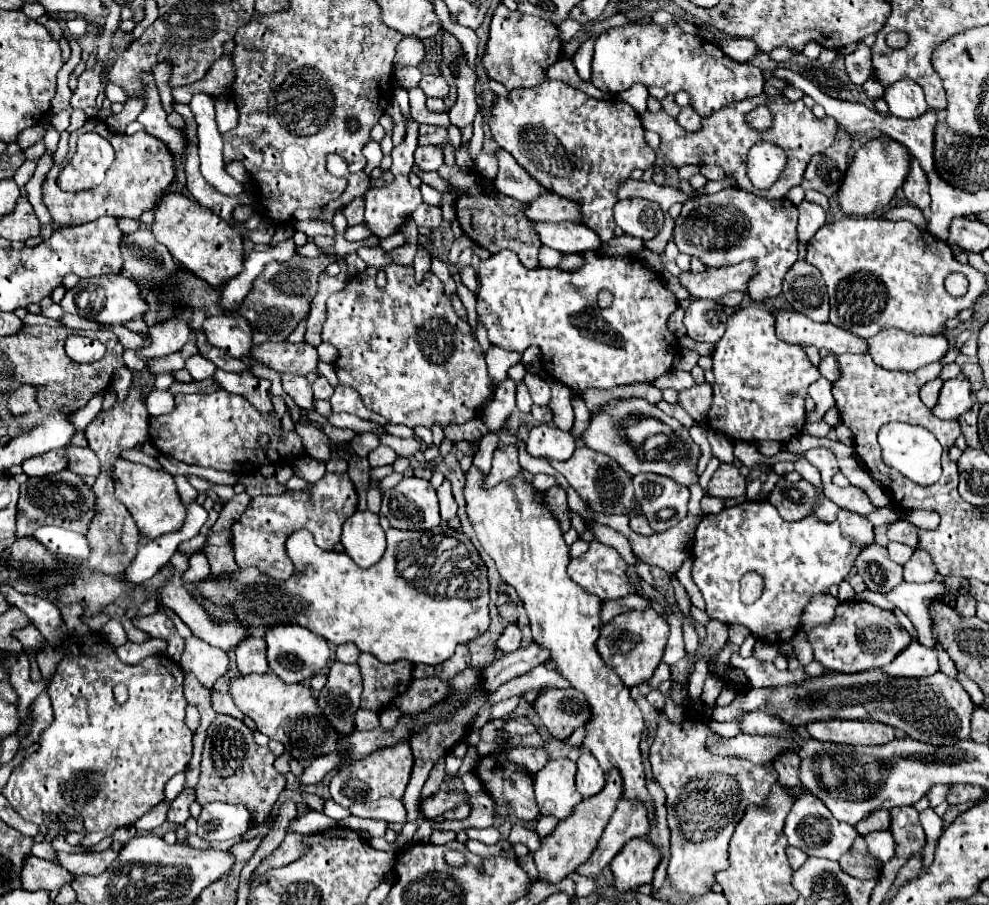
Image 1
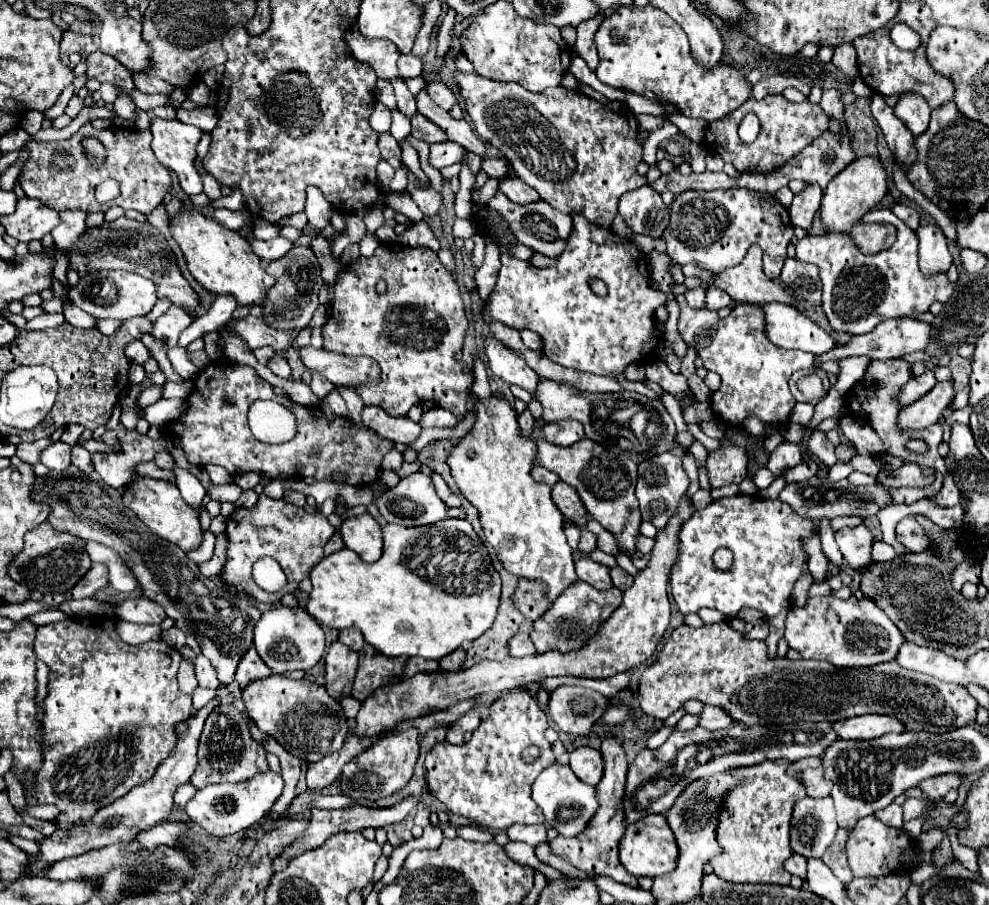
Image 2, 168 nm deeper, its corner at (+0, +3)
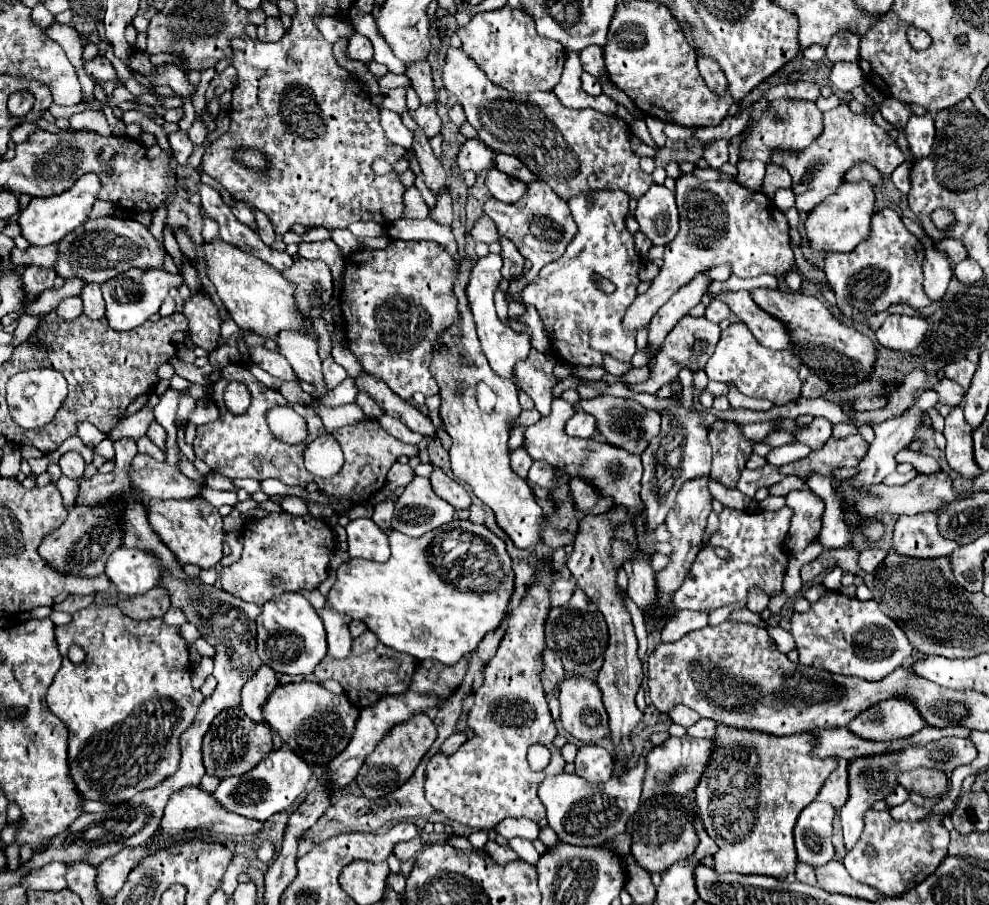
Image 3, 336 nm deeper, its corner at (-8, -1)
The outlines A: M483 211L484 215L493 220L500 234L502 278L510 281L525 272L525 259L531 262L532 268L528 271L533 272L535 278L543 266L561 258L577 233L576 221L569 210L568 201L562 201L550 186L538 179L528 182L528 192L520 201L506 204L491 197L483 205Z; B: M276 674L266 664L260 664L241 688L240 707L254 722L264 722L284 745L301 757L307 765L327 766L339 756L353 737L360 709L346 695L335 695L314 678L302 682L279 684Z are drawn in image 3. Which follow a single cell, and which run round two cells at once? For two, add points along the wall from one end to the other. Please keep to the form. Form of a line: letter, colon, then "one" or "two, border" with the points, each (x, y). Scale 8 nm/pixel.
A: two, border (500, 235), (504, 235), (525, 258)
B: two, border (279, 684), (268, 694), (261, 706), (261, 715), (264, 721)

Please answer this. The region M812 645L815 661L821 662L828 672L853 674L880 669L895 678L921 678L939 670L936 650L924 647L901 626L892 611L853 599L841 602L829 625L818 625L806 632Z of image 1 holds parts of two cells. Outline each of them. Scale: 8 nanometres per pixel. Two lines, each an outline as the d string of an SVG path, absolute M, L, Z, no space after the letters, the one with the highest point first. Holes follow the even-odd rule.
M855 599L841 602L831 624L818 625L806 632L806 636L812 645L815 661L821 662L828 672L843 674L884 668L914 641L892 611Z
M918 640L912 641L896 660L880 670L895 678L921 678L940 671L936 650L924 647Z

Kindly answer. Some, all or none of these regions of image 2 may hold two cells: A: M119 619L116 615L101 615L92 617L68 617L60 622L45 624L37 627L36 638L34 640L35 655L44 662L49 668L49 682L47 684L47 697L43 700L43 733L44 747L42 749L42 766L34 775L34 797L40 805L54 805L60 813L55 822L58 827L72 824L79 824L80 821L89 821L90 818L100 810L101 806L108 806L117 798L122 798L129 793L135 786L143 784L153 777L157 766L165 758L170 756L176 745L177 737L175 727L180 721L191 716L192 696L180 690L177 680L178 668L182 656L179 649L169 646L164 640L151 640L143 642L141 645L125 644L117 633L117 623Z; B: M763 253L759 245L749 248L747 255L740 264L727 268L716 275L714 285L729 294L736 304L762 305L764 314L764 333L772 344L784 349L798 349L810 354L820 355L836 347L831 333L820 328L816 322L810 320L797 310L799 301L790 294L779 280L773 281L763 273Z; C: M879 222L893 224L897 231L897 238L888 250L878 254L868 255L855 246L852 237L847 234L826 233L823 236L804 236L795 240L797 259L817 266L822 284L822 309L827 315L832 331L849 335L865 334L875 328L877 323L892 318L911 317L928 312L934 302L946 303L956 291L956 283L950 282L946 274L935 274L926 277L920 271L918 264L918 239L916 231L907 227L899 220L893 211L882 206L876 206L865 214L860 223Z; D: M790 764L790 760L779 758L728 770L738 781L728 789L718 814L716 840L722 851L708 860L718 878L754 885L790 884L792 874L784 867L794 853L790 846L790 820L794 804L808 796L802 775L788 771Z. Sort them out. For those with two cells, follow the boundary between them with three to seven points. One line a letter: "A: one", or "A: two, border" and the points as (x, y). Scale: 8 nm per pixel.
A: one
B: two, border (762, 305), (771, 301), (779, 301), (792, 305), (796, 309)
C: one
D: one

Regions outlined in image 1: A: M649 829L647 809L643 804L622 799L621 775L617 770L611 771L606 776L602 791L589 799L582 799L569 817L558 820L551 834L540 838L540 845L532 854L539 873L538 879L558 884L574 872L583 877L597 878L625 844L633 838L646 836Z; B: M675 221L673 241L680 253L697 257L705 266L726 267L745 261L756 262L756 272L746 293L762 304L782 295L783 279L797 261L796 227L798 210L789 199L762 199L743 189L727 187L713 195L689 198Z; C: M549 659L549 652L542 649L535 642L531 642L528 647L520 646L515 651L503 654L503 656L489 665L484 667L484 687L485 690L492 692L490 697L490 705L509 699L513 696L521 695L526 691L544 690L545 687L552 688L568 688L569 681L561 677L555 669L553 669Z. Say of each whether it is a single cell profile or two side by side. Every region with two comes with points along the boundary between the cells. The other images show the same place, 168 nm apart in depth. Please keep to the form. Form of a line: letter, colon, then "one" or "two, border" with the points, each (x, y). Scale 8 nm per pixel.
A: two, border (621, 797), (616, 802), (614, 811), (604, 826), (596, 846), (576, 871)
B: one
C: two, border (547, 662), (541, 662), (527, 672), (522, 672), (506, 680), (492, 692)

